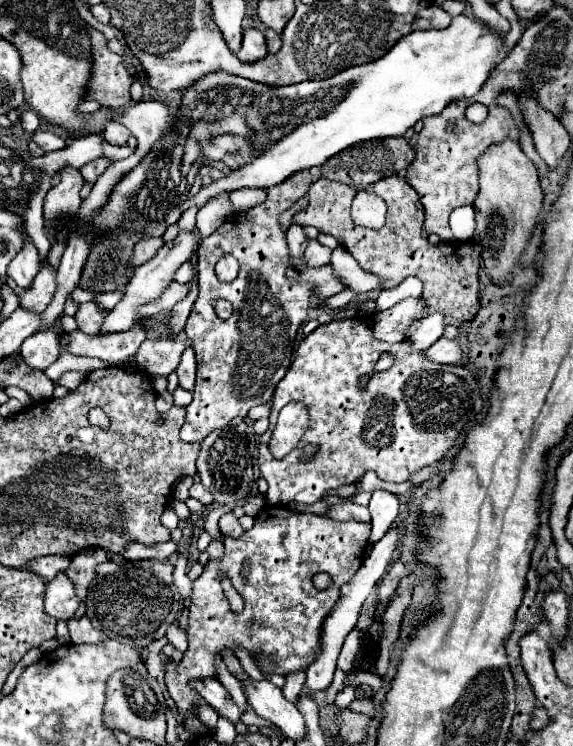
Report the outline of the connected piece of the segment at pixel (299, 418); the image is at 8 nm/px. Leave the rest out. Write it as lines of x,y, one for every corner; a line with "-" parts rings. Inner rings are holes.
289,402
279,412
277,426
273,430
269,450
275,458
283,458
289,454
303,438
309,428
309,412
303,402

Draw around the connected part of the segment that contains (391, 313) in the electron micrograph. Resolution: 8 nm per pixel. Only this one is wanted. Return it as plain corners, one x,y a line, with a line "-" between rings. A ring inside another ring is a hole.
405,298
393,308
377,312
373,316
375,336
379,336
379,340
385,340
385,342
403,342
409,324
421,320
425,312
427,310
421,300

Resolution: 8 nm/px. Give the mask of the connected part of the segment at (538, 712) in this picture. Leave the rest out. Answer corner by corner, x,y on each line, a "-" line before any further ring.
537,706
535,708
535,712
533,712
533,720
531,720
531,728
533,730
541,730
543,726
547,726
549,724
549,716
547,716
547,712
541,708
541,706

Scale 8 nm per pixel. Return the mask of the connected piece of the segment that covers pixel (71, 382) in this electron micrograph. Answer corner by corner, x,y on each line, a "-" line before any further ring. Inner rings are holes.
67,372
67,374
63,374
61,378
59,378
59,384
61,386
65,386
65,388
69,388
69,390
75,390
77,386
81,386
83,384
83,374
79,374
79,372

